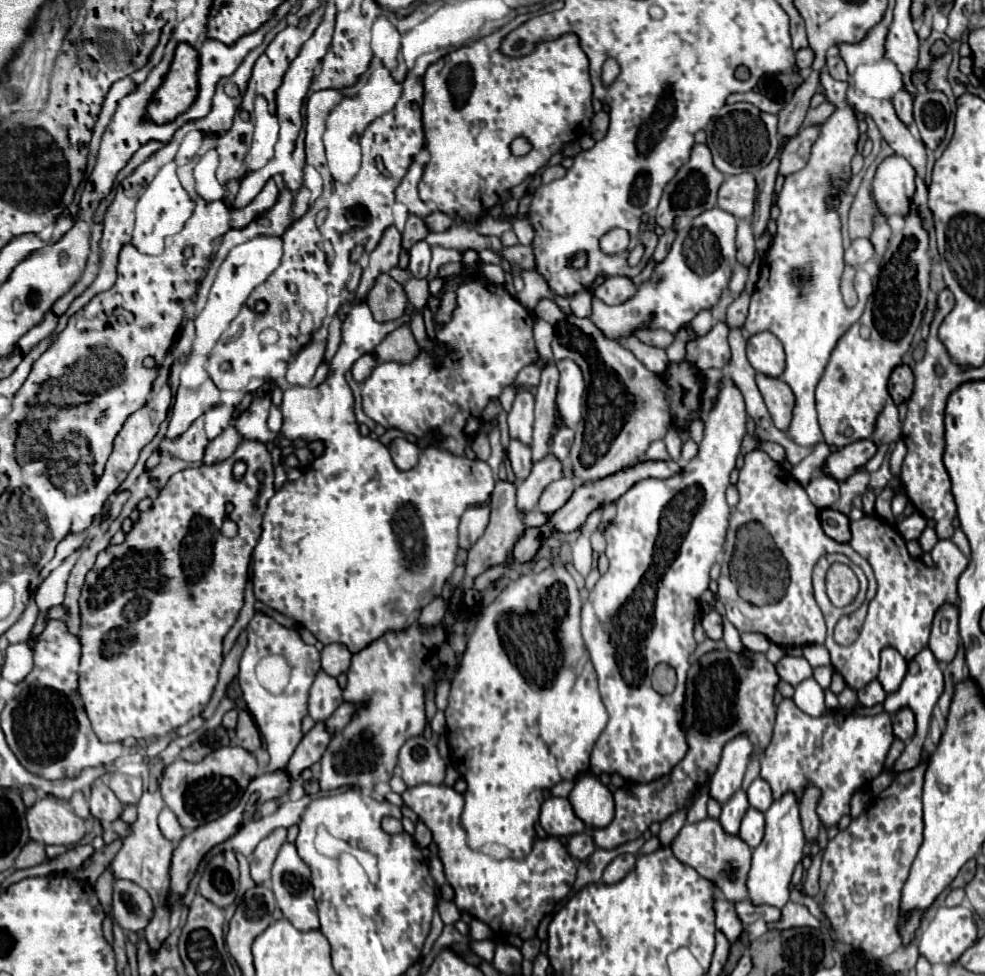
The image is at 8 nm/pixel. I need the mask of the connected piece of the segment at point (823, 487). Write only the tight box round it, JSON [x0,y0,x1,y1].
[807,475,839,509]

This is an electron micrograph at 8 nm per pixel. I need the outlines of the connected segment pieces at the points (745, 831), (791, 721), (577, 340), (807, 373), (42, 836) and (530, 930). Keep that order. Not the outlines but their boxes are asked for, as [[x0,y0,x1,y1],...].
[[739,807,765,847],[761,699,893,827],[535,299,673,481],[743,105,873,447],[27,797,85,847],[403,785,575,939]]

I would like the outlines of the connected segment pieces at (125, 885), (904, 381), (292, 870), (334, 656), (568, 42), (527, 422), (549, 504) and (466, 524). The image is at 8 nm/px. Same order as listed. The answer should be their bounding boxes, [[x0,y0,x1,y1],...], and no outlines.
[[113,879,153,931],[889,365,915,405],[273,843,319,931],[321,643,351,677],[419,15,593,223],[509,391,535,443],[537,467,575,515],[459,499,491,549]]

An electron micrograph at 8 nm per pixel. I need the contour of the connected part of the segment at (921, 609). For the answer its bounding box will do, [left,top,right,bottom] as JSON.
[813,515,969,691]

